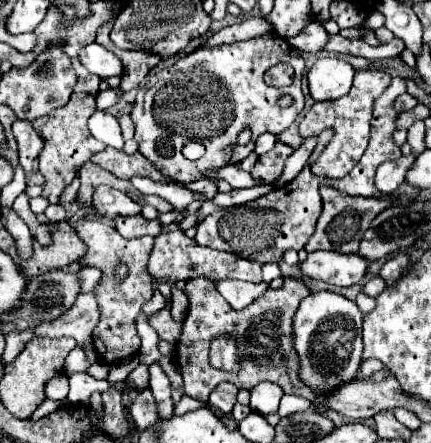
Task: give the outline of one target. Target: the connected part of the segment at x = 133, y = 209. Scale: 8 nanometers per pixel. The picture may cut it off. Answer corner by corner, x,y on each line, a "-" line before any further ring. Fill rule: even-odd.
99,186
95,190
93,204
95,204
97,212
101,216
107,216
107,218
115,218
115,214
131,216
131,214
141,212
141,204
131,200
125,192
119,192
119,190
109,188
109,186

